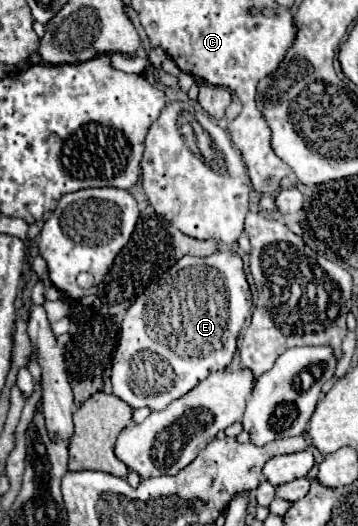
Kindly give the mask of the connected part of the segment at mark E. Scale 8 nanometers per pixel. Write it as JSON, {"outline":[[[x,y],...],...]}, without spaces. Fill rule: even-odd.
{"outline":[[[226,250],[214,252],[208,258],[184,256],[166,274],[162,274],[142,296],[134,300],[122,322],[122,338],[112,360],[112,392],[124,400],[132,410],[148,406],[150,410],[164,410],[176,398],[188,394],[210,372],[224,370],[234,352],[236,340],[244,326],[246,314],[252,308],[252,294],[246,282],[240,254]]]}

